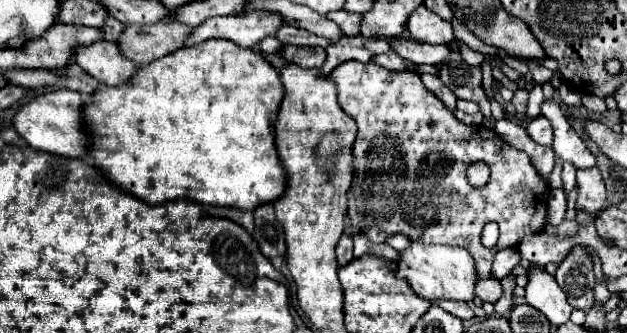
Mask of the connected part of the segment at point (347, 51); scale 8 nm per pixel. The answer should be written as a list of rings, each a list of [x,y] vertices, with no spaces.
[[[335,42],[327,48],[327,60],[321,68],[321,74],[329,74],[333,68],[337,68],[341,62],[347,62],[347,60],[357,60],[357,62],[373,62],[375,54],[367,48],[353,48],[349,44],[343,44],[343,42]]]

